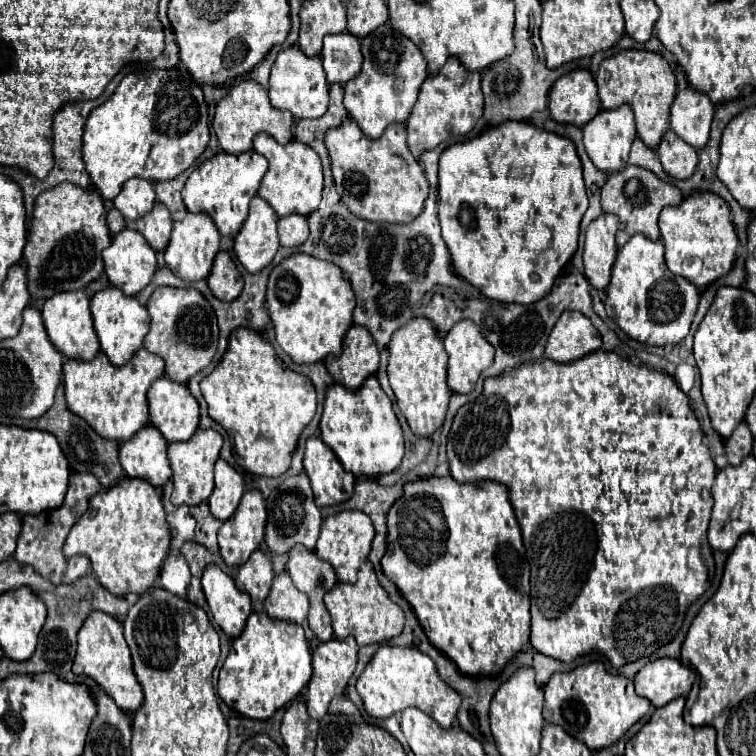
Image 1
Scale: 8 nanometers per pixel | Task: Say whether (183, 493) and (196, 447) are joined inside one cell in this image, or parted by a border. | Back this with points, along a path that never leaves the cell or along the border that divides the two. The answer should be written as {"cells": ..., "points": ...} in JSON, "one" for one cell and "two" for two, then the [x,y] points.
{"cells":"one","points":[[179,481],[189,472],[189,455]]}

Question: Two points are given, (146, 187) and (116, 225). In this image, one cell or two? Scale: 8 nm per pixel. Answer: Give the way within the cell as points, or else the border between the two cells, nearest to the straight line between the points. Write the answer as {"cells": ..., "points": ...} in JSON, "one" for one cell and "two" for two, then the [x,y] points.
{"cells":"two","points":[[110,205],[118,209],[129,224]]}

